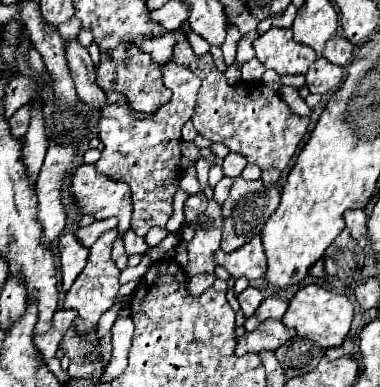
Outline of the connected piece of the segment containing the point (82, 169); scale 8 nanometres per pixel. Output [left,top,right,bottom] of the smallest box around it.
[72,165,132,237]

